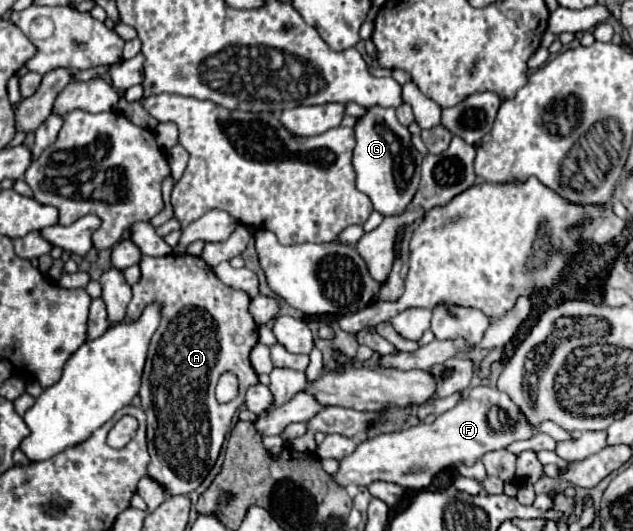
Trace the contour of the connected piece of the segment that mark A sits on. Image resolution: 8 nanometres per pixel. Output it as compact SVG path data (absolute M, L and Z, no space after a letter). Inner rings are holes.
M169 254L161 258L143 256L139 266L141 280L133 286L133 298L127 306L129 320L137 320L137 308L145 308L151 302L163 304L161 324L151 338L139 390L139 398L147 414L147 446L151 454L147 474L161 482L171 496L189 494L205 480L213 468L231 428L231 418L245 402L245 390L259 382L249 362L249 354L259 338L259 326L249 312L251 298L243 290L235 290L223 284L203 258L189 254ZM225 372L233 372L239 378L239 396L227 404L221 404L215 398L215 386Z

